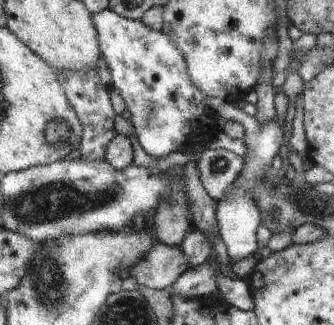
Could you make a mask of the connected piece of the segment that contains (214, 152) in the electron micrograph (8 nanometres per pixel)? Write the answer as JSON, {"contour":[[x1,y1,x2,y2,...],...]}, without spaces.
{"contour":[[205,147,197,161,200,180,206,192,216,201,221,201,227,189,240,176,245,158,228,149]]}

